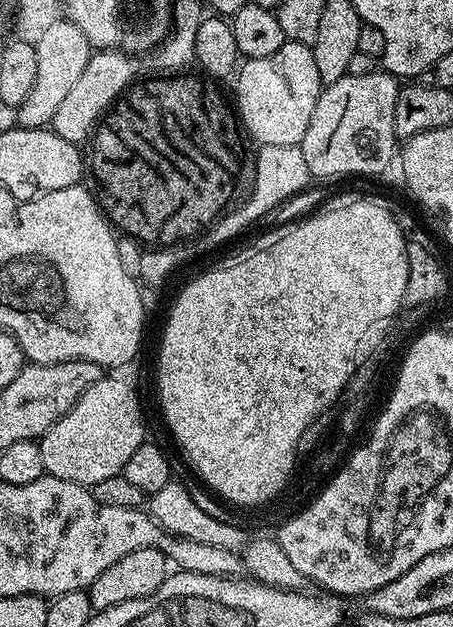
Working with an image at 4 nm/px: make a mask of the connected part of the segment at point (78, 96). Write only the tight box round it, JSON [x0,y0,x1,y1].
[51,51,137,143]

